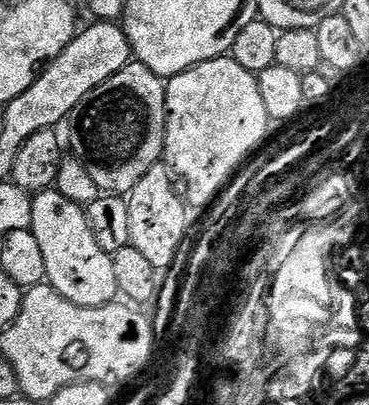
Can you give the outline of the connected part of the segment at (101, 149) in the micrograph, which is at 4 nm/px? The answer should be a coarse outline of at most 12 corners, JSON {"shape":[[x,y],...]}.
{"shape":[[131,60],[69,115],[106,195],[166,151],[166,81]]}

